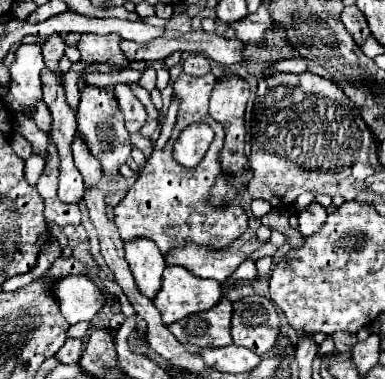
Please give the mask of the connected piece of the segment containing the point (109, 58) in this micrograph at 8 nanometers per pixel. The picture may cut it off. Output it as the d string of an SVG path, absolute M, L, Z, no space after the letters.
M83 34L83 38L77 44L81 52L81 60L89 64L109 64L117 68L115 72L127 70L129 62L119 50L119 36L109 34L109 36L97 36L97 34Z

